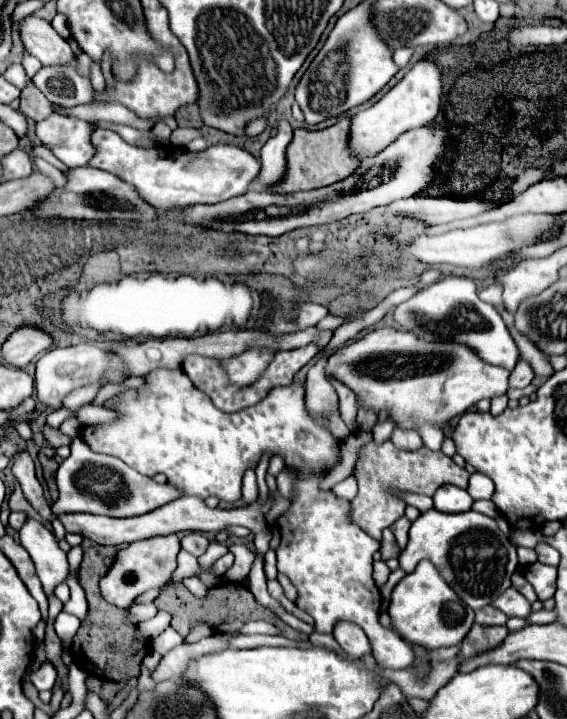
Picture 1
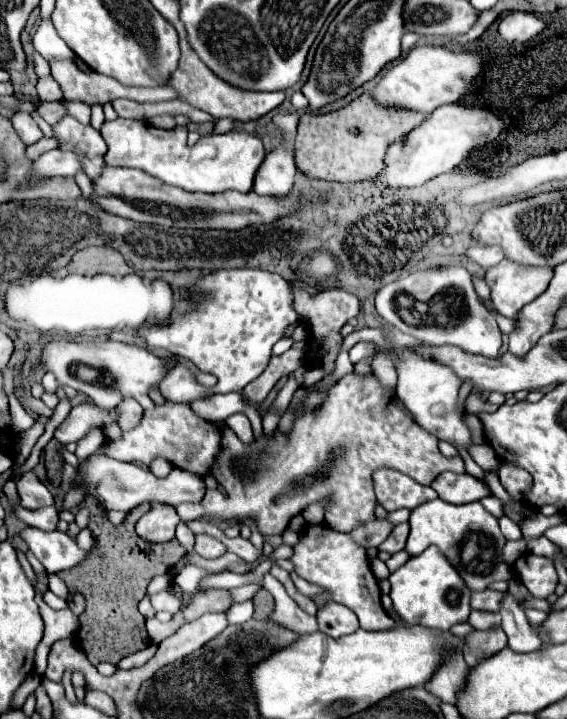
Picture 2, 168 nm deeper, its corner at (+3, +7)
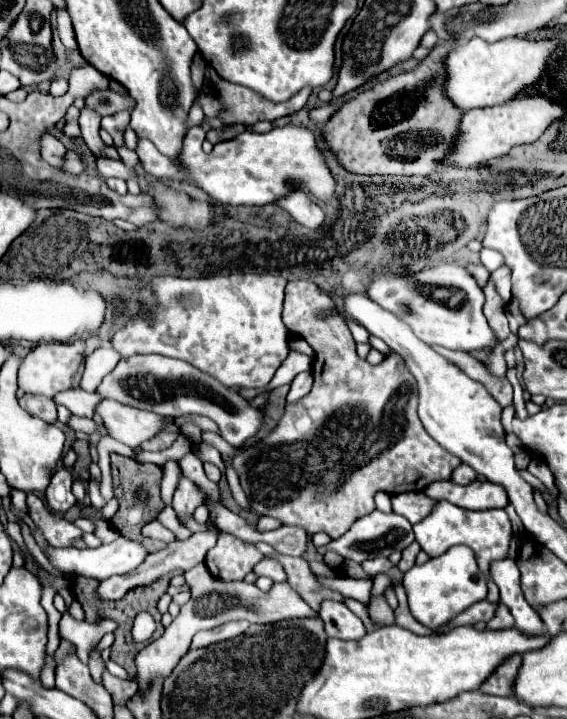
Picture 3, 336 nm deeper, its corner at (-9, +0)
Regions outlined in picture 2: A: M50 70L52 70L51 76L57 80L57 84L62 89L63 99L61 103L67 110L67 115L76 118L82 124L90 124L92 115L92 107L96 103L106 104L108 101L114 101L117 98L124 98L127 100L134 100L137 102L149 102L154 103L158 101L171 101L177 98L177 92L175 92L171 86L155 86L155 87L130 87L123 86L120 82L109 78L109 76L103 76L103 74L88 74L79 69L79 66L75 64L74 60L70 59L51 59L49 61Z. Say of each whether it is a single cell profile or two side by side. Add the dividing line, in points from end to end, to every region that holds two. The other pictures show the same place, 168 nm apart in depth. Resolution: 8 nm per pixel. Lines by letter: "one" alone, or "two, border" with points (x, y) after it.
A: two, border (63, 98), (81, 100), (90, 105)

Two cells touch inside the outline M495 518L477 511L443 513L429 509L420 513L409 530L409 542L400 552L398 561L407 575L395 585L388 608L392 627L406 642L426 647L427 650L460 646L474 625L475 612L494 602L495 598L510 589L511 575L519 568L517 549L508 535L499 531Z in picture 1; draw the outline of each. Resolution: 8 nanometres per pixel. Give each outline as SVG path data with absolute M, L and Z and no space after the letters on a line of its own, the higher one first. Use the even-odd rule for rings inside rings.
M429 509L420 513L411 524L409 542L398 557L400 568L411 574L422 560L431 561L444 582L473 612L477 612L512 587L511 575L519 568L516 546L497 526L495 518L477 511L443 513Z
M422 560L413 573L405 575L393 588L388 608L392 627L406 642L426 647L427 650L460 646L474 625L475 612L444 582L435 565Z

